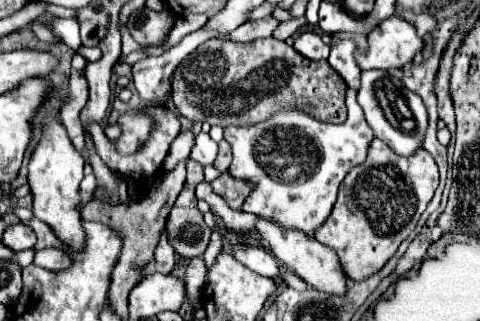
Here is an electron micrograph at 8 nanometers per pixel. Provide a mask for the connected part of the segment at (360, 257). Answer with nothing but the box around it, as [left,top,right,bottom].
[314,139,438,281]

